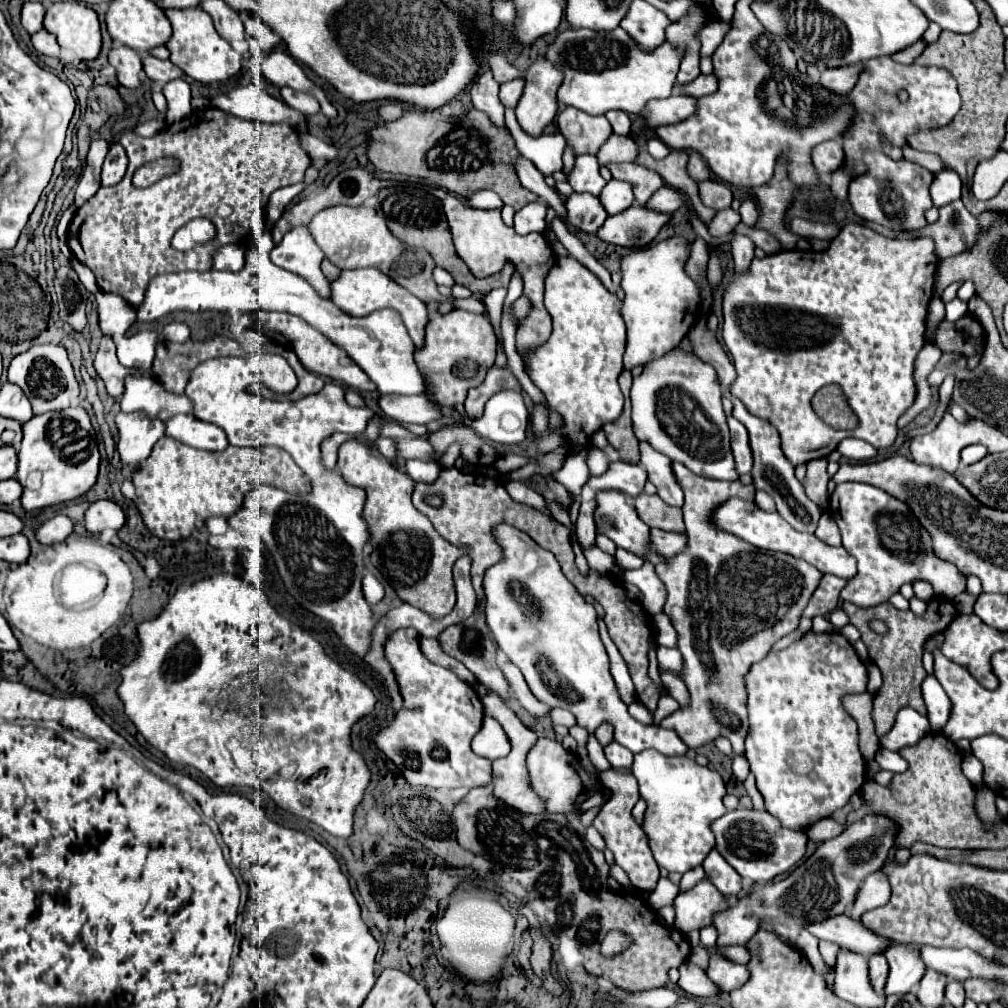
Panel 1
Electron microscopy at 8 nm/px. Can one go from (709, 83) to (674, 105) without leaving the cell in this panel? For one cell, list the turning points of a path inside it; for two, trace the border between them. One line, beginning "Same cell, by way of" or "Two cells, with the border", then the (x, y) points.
Two cells, with the border (673, 92), (682, 95), (691, 95), (693, 98), (697, 99)

